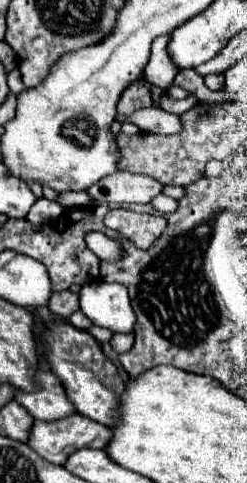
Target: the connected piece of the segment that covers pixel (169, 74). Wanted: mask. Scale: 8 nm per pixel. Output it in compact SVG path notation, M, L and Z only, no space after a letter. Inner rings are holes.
M162 35L152 43L152 55L144 69L144 79L162 91L168 91L172 87L172 81L178 73L178 69L174 67L172 59L166 51L168 41L170 41L170 35Z

